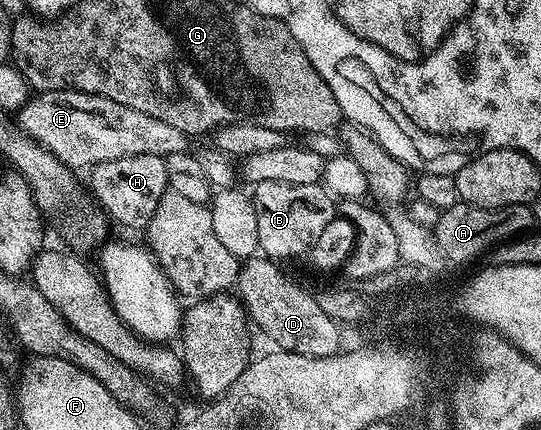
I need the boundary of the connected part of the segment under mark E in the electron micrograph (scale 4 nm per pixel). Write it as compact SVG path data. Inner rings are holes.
M73 89L32 95L18 109L17 116L18 131L49 150L71 170L87 170L101 162L113 162L141 154L166 158L173 154L191 152L193 148L192 137L167 122L133 110L130 106L123 106L120 102L110 101L109 98L75 92Z

